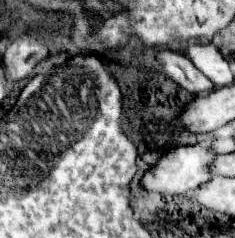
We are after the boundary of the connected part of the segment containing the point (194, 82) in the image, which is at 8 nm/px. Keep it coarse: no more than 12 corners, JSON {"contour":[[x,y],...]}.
{"contour":[[164,49],[164,73],[194,95],[216,85],[188,57]]}

